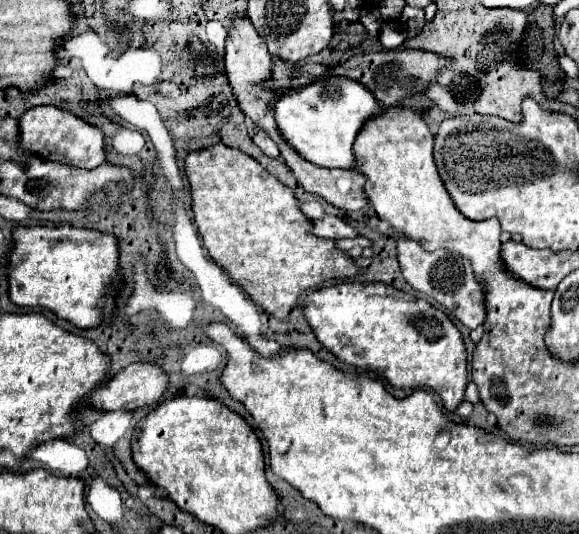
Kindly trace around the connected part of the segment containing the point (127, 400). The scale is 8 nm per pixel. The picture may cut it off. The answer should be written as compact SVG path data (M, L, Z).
M140 362L140 364L132 364L132 366L124 368L112 380L108 380L104 386L100 386L90 396L90 402L100 410L136 410L142 406L158 404L158 400L164 398L168 388L170 388L170 376L162 370L162 366Z

